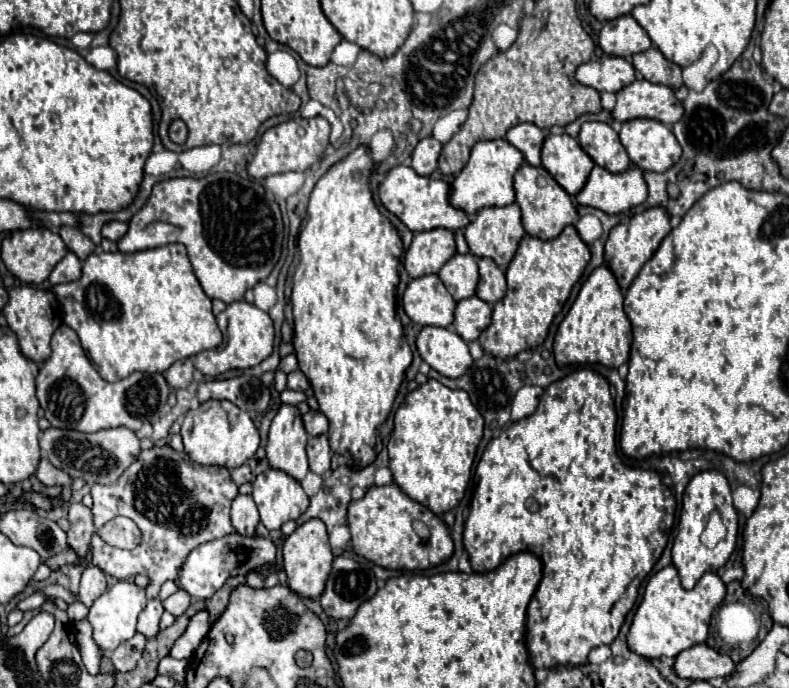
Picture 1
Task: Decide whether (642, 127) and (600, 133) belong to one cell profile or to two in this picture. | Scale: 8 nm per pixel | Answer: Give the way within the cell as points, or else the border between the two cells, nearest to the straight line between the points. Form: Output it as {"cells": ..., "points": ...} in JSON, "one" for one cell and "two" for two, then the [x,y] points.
{"cells":"two","points":[[618,130],[620,142],[622,142],[622,146],[624,146],[626,152],[628,153],[628,156],[630,157],[631,165]]}

